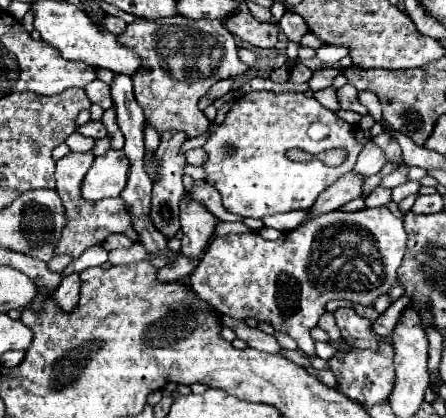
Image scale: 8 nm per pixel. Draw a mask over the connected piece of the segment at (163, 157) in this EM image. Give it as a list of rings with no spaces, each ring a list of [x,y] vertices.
[[[167,132],[161,136],[161,144],[155,152],[155,162],[157,162],[157,178],[153,182],[153,200],[151,200],[151,220],[155,224],[155,228],[159,232],[163,232],[165,236],[175,236],[179,226],[179,204],[185,196],[181,178],[183,178],[183,166],[185,166],[185,156],[179,154],[181,144],[185,142],[185,134],[183,132]]]

